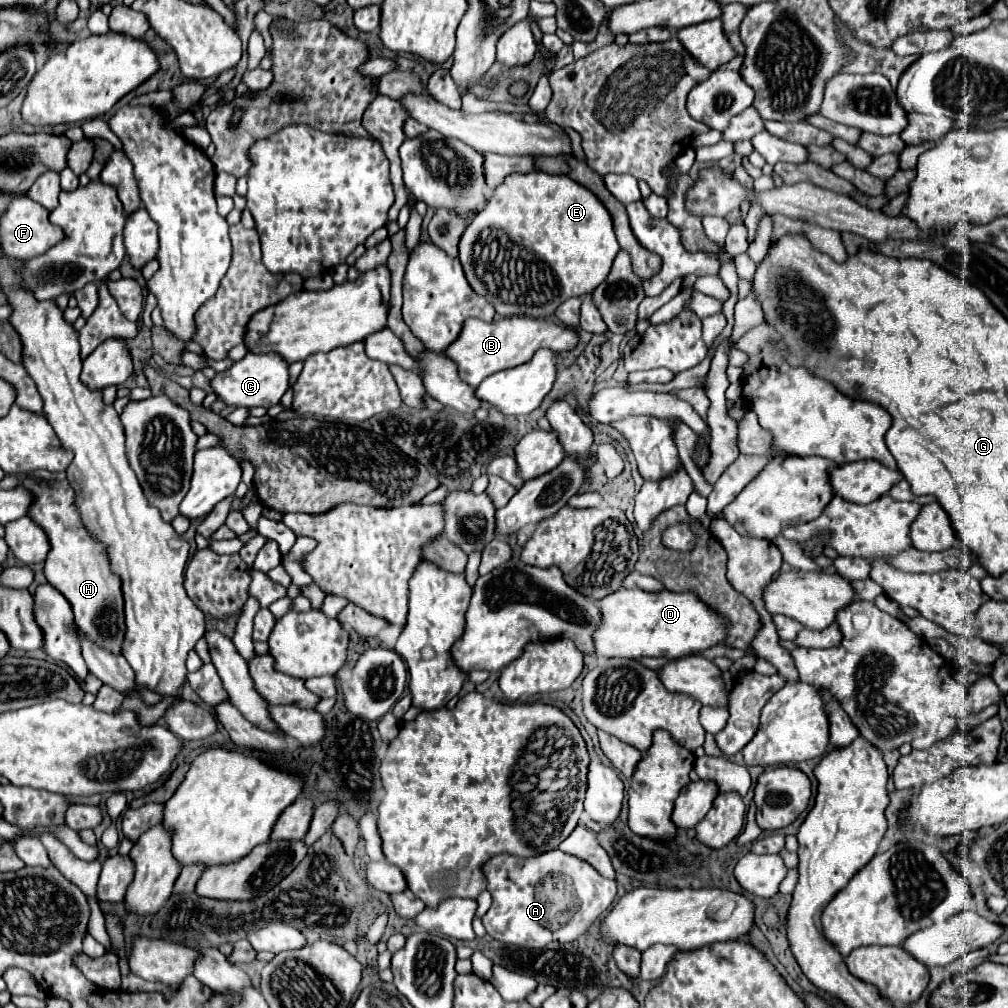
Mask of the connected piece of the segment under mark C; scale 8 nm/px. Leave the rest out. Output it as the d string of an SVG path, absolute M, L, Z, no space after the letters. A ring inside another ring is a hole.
M249 353L243 361L237 361L225 373L217 373L217 377L211 383L217 397L227 405L269 409L271 405L277 405L285 395L285 391L289 389L289 363L277 353L265 353L265 355Z

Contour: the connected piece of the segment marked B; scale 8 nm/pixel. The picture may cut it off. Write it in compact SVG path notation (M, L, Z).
M523 315L503 317L491 323L483 323L479 319L467 319L459 339L445 349L445 355L459 365L459 377L475 389L485 377L497 371L527 363L533 357L533 353L541 347L547 347L553 353L573 351L579 339L581 337L577 329L559 325L551 319L535 319L535 317L523 317Z

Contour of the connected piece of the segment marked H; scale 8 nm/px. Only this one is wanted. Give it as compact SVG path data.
M43 469L23 475L19 487L33 495L27 517L45 531L51 545L45 559L47 581L71 603L79 629L91 641L119 655L125 633L121 583L119 577L111 571L107 555L103 555L103 543L95 543L95 537L87 531L87 527L83 527L83 521L79 519L79 511L75 507L75 489L71 483L67 483L65 473L51 473Z

